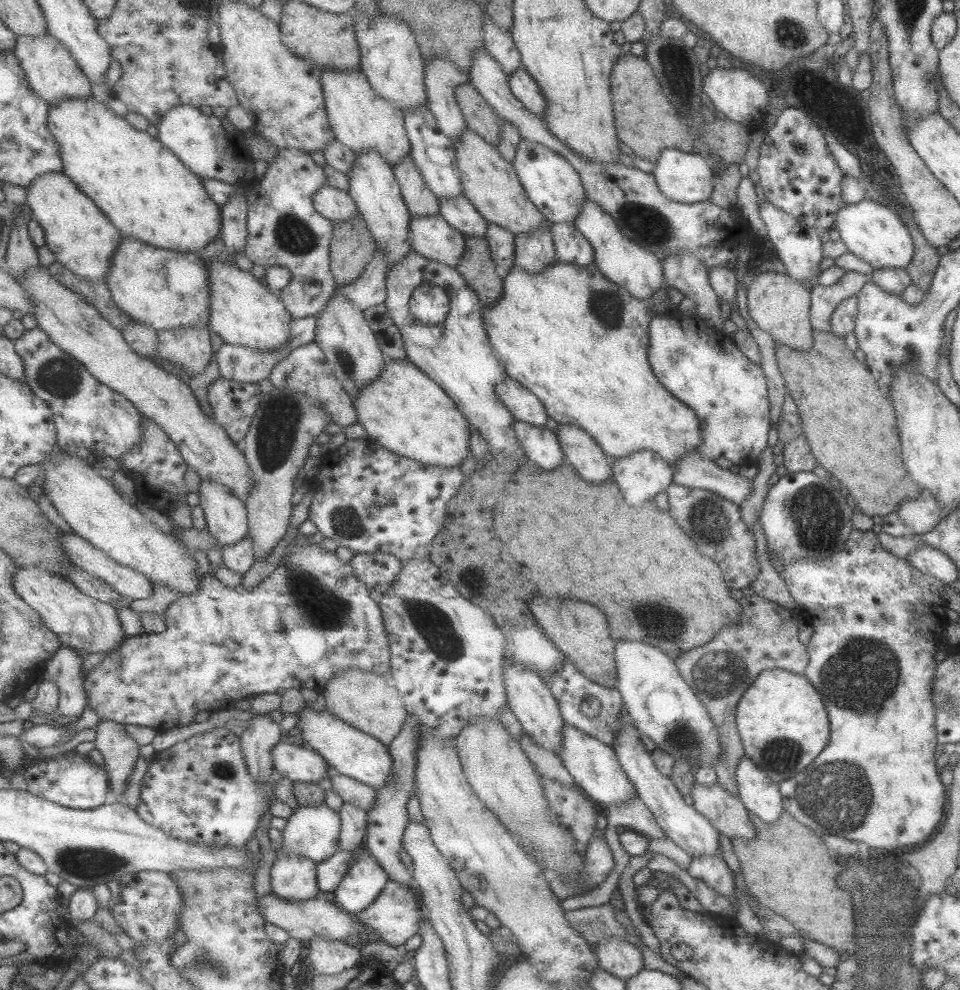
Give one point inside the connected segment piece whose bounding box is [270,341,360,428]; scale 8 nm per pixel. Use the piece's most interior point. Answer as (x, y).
(307, 369)

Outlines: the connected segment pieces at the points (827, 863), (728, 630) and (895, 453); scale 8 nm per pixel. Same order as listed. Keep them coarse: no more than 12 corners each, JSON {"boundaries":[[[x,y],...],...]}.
{"boundaries":[[[789,812],[732,838],[748,890],[800,939],[854,936],[842,866]],[[744,596],[741,622],[675,660],[716,729],[717,782],[738,796],[735,722],[760,672],[809,663],[790,609]],[[844,337],[776,343],[818,464],[864,514],[922,488],[894,406]]]}

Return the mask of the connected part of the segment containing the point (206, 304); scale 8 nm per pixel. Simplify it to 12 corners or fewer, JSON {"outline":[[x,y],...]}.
{"outline":[[125,238],[107,282],[120,308],[163,331],[210,328],[199,252]]}

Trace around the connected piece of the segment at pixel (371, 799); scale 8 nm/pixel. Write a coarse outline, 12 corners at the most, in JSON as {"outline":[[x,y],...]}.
{"outline":[[336,772],[333,789],[364,810],[378,804],[378,789]]}

